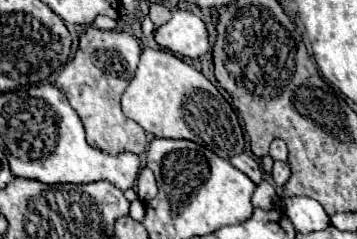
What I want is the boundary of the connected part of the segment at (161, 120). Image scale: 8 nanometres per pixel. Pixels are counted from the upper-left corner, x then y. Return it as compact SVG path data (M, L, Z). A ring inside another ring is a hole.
M146 48L142 52L136 76L122 96L122 112L130 120L138 122L150 136L192 140L210 148L224 160L230 160L244 150L238 116L218 88L202 72L160 48Z

